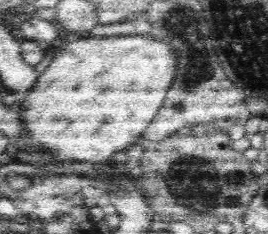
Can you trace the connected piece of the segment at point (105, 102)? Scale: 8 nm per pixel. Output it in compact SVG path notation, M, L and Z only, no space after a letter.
M110 36L80 39L72 44L59 46L46 70L38 77L36 86L20 104L20 114L30 130L30 142L46 146L64 162L106 162L120 148L128 148L148 128L160 111L166 92L174 84L177 60L172 56L172 46L150 36Z

